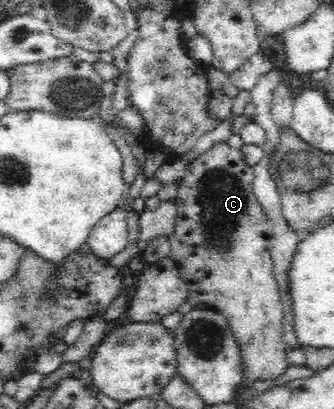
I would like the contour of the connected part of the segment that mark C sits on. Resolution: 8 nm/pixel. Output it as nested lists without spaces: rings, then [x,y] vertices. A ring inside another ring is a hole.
[[[225,142],[215,143],[189,164],[187,174],[180,180],[175,200],[175,233],[168,237],[172,247],[168,258],[178,264],[181,279],[187,287],[187,300],[193,306],[205,303],[215,310],[221,310],[235,331],[237,343],[245,357],[248,377],[240,389],[246,387],[247,382],[253,378],[279,376],[290,366],[285,361],[287,348],[281,340],[283,308],[274,278],[274,225],[253,194],[253,177],[253,167],[245,161],[241,149],[233,148]]]

